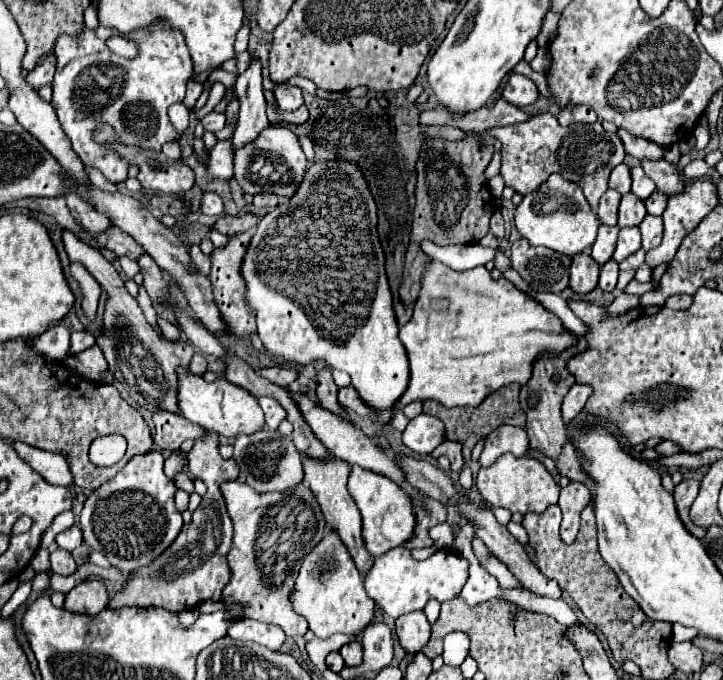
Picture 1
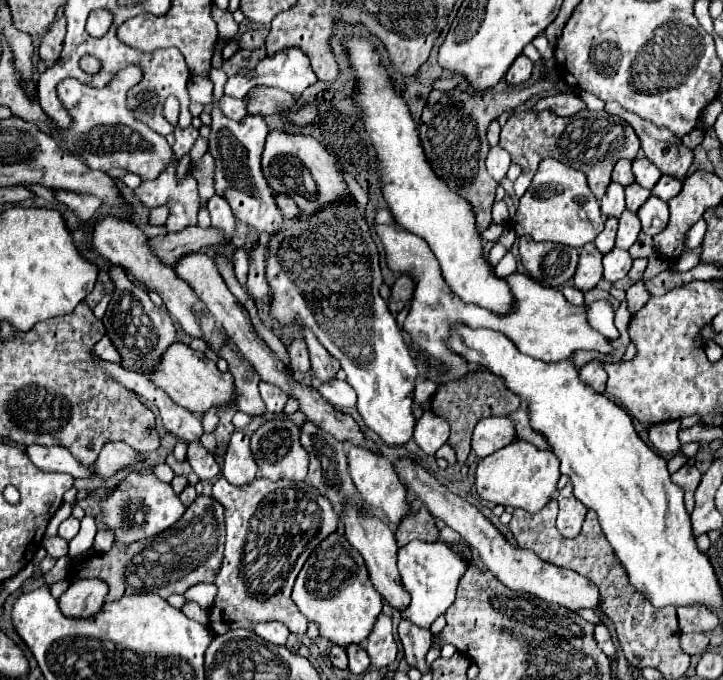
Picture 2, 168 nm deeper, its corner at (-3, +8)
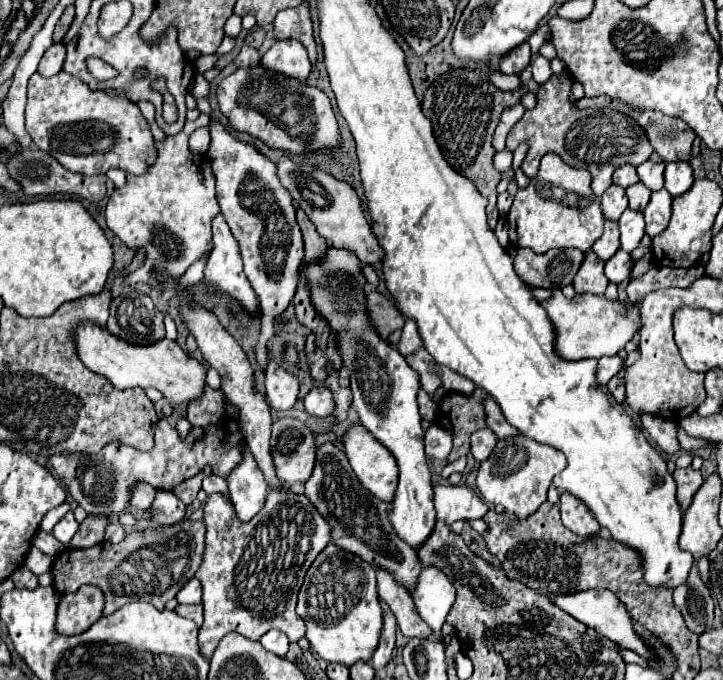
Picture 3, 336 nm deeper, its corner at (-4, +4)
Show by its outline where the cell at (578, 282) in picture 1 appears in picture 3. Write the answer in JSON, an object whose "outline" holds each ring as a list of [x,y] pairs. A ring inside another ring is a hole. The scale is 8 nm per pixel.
{"outline":[[[589,252],[581,264],[581,270],[577,272],[575,280],[573,280],[573,288],[577,294],[585,294],[585,292],[591,292],[591,294],[603,294],[609,280],[605,278],[603,274],[603,260],[595,254],[595,252]]]}

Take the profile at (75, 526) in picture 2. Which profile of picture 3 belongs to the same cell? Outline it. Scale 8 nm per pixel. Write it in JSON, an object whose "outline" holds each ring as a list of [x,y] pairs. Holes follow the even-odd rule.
{"outline":[[[67,512],[67,514],[55,524],[55,528],[53,528],[53,536],[55,536],[61,544],[69,546],[69,542],[71,542],[71,538],[75,536],[77,528],[79,528],[79,524],[77,524],[77,520],[73,518],[73,512]]]}

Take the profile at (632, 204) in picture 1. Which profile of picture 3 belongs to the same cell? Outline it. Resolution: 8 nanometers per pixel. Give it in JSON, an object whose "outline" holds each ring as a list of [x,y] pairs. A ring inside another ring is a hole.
{"outline":[[[641,182],[627,188],[629,208],[633,208],[633,210],[645,210],[645,206],[649,204],[649,196],[651,196],[651,190]]]}

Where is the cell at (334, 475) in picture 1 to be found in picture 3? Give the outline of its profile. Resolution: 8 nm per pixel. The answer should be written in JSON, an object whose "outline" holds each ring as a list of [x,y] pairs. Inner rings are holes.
{"outline":[[[377,570],[377,594],[381,600],[387,602],[387,606],[395,614],[397,626],[403,636],[423,640],[433,636],[433,630],[421,620],[411,594],[403,586],[397,586],[397,582],[389,572]]]}

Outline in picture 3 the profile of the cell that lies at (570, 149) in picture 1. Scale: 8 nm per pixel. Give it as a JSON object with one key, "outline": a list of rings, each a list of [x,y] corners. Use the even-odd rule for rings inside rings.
{"outline":[[[553,74],[537,92],[537,104],[533,110],[525,110],[523,118],[511,128],[507,136],[507,148],[515,150],[521,142],[529,142],[529,152],[521,164],[523,172],[533,178],[539,170],[539,162],[547,152],[559,154],[567,164],[585,168],[593,176],[593,192],[599,196],[611,184],[611,174],[627,164],[643,164],[653,154],[645,130],[627,114],[617,110],[579,110],[571,102],[571,74]]]}

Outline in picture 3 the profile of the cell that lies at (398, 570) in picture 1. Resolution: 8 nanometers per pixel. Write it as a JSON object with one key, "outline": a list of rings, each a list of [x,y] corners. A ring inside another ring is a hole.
{"outline":[[[433,566],[423,568],[413,600],[421,618],[433,628],[435,638],[439,638],[441,626],[445,624],[445,618],[455,602],[455,590],[449,578]]]}

